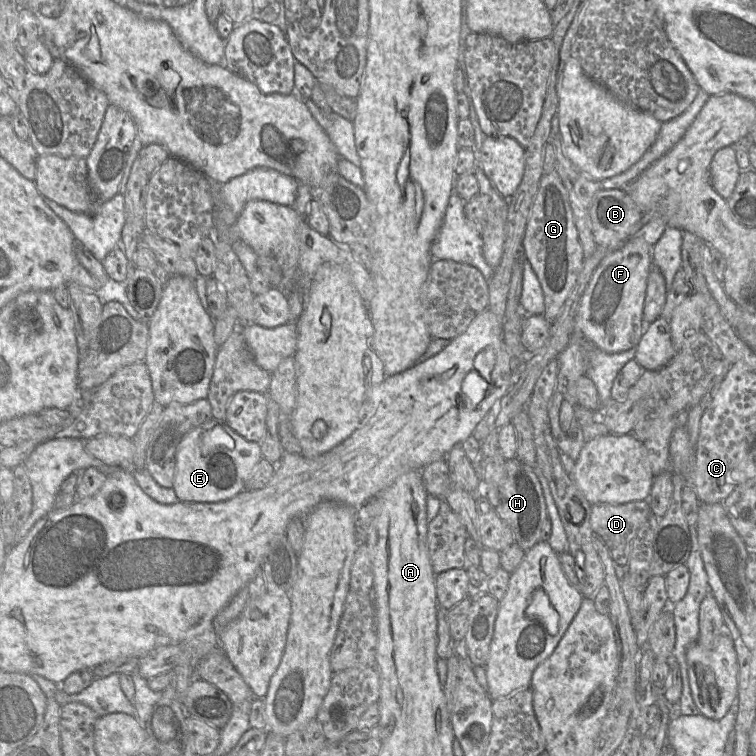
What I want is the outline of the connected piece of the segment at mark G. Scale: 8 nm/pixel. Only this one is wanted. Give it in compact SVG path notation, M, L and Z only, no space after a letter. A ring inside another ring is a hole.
M555 170L541 178L526 226L523 249L524 260L531 264L543 290L543 315L552 324L574 288L585 260L568 192Z

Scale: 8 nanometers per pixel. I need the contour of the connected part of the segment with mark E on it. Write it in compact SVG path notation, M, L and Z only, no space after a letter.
M214 418L189 431L176 449L173 490L179 501L216 503L245 489L245 483L262 459L260 445L247 441L224 421Z

